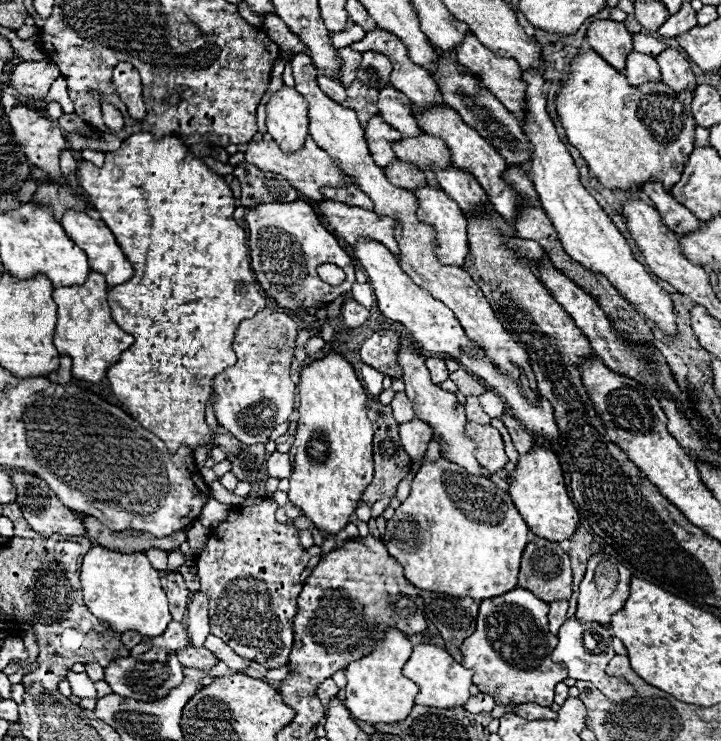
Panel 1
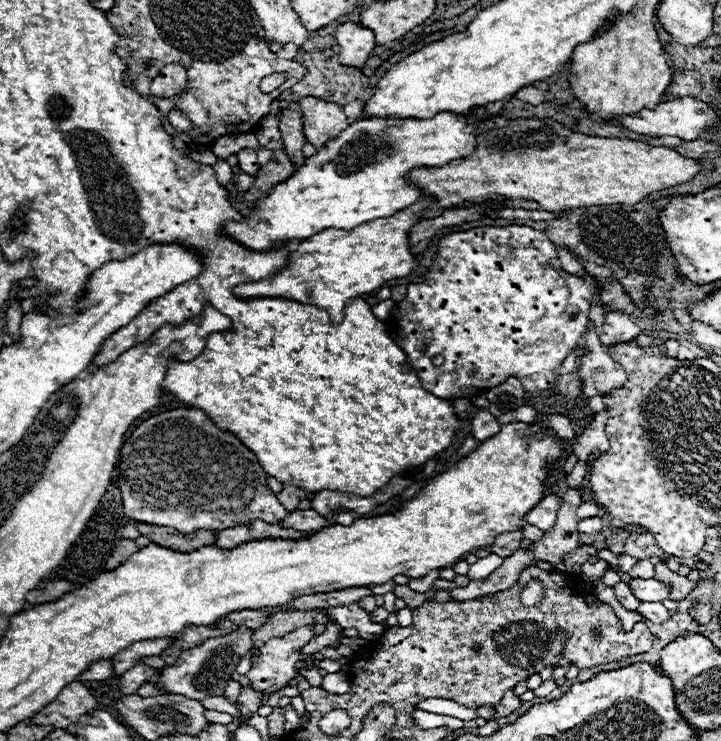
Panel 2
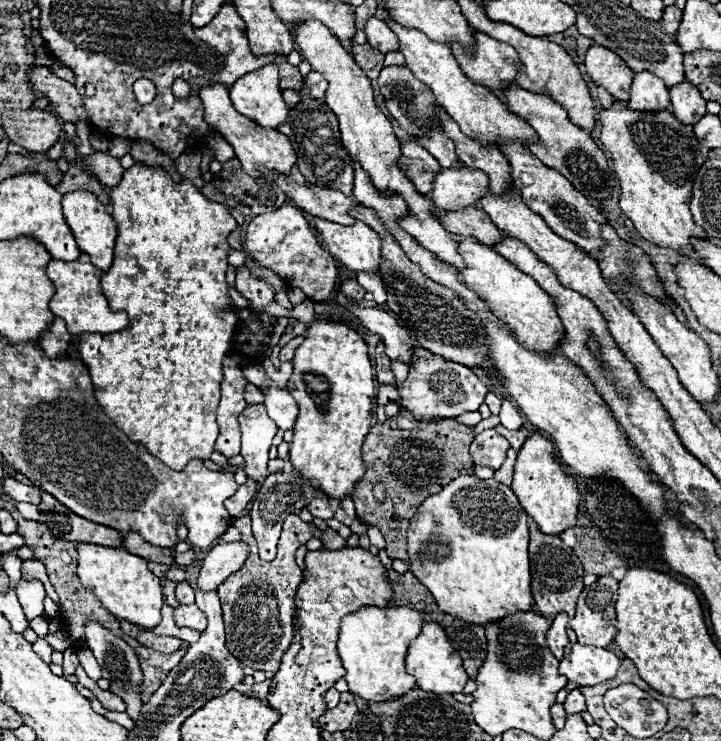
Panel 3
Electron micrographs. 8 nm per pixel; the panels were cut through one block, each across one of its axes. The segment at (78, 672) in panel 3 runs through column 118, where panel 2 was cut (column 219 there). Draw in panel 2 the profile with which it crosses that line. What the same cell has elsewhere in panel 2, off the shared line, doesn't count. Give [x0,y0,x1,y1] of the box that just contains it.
[201,696,241,720]

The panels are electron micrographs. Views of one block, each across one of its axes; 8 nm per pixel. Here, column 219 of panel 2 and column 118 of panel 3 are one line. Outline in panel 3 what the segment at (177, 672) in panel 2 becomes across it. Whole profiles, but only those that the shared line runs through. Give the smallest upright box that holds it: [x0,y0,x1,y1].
[86,622,142,720]

